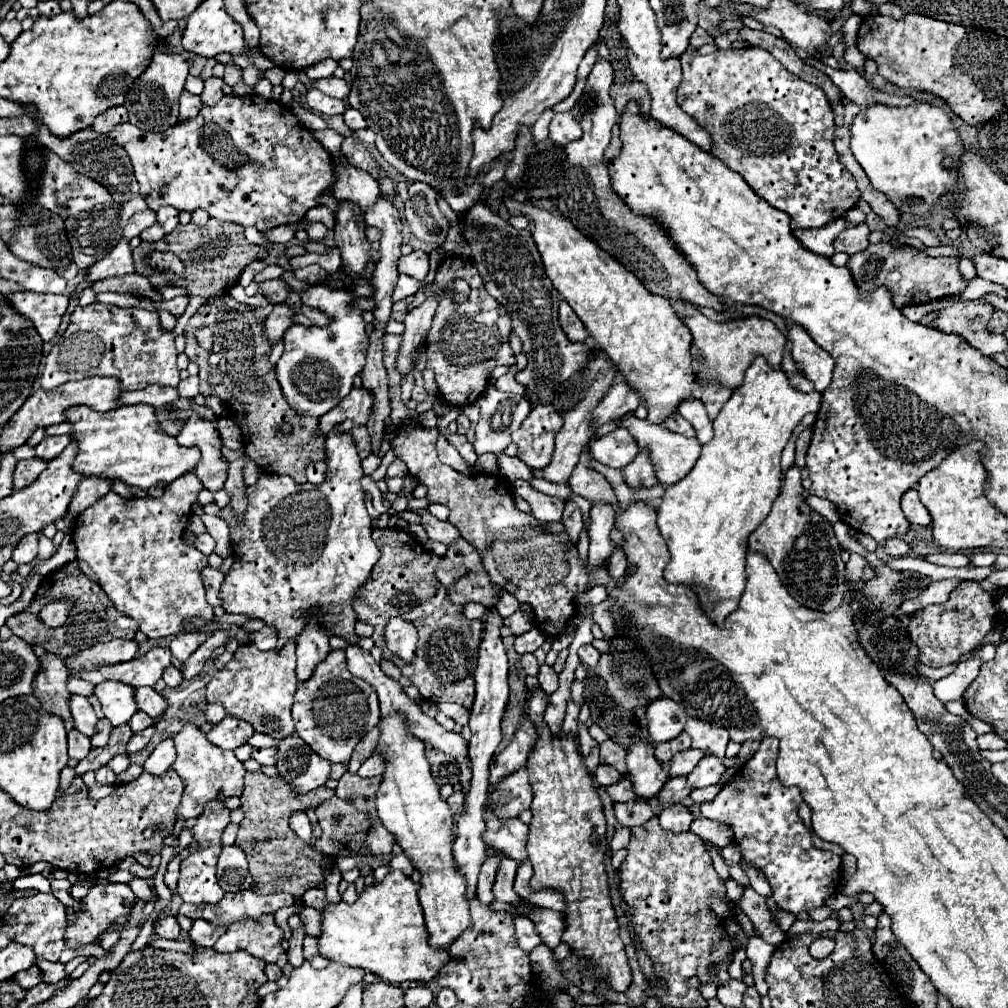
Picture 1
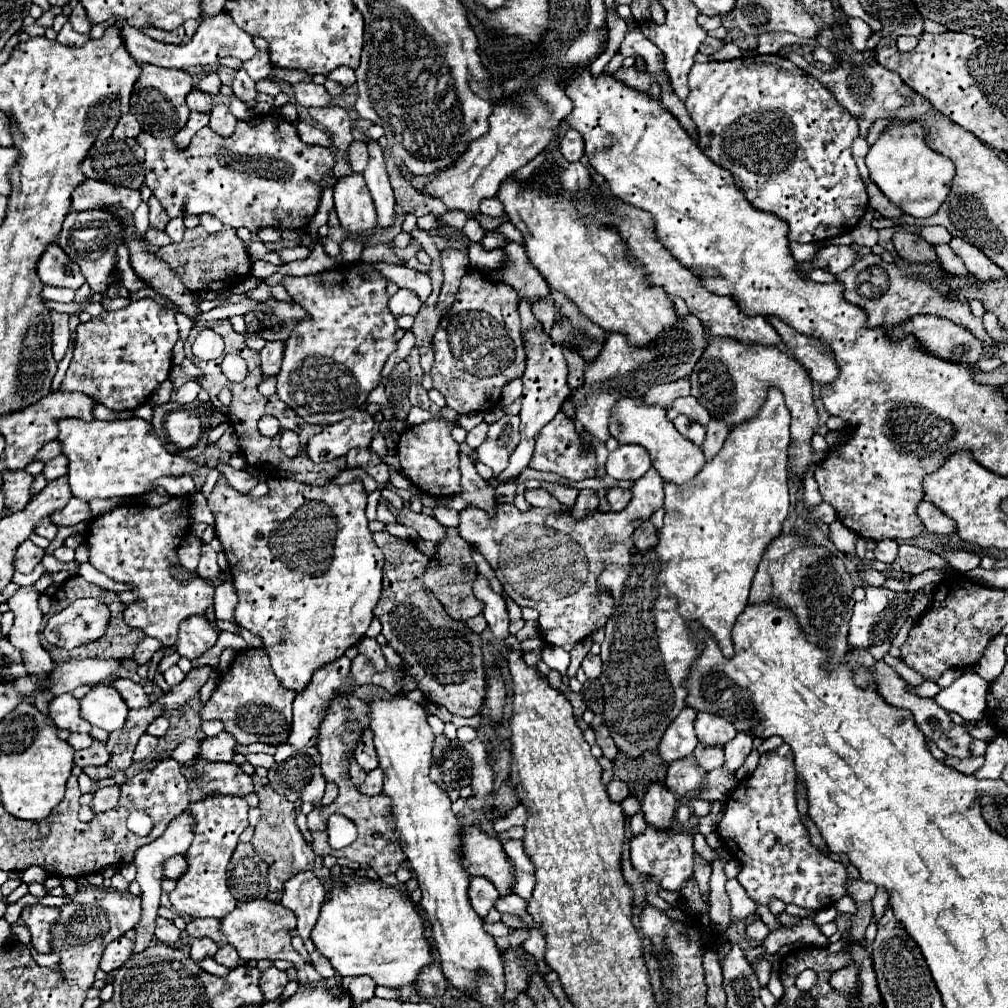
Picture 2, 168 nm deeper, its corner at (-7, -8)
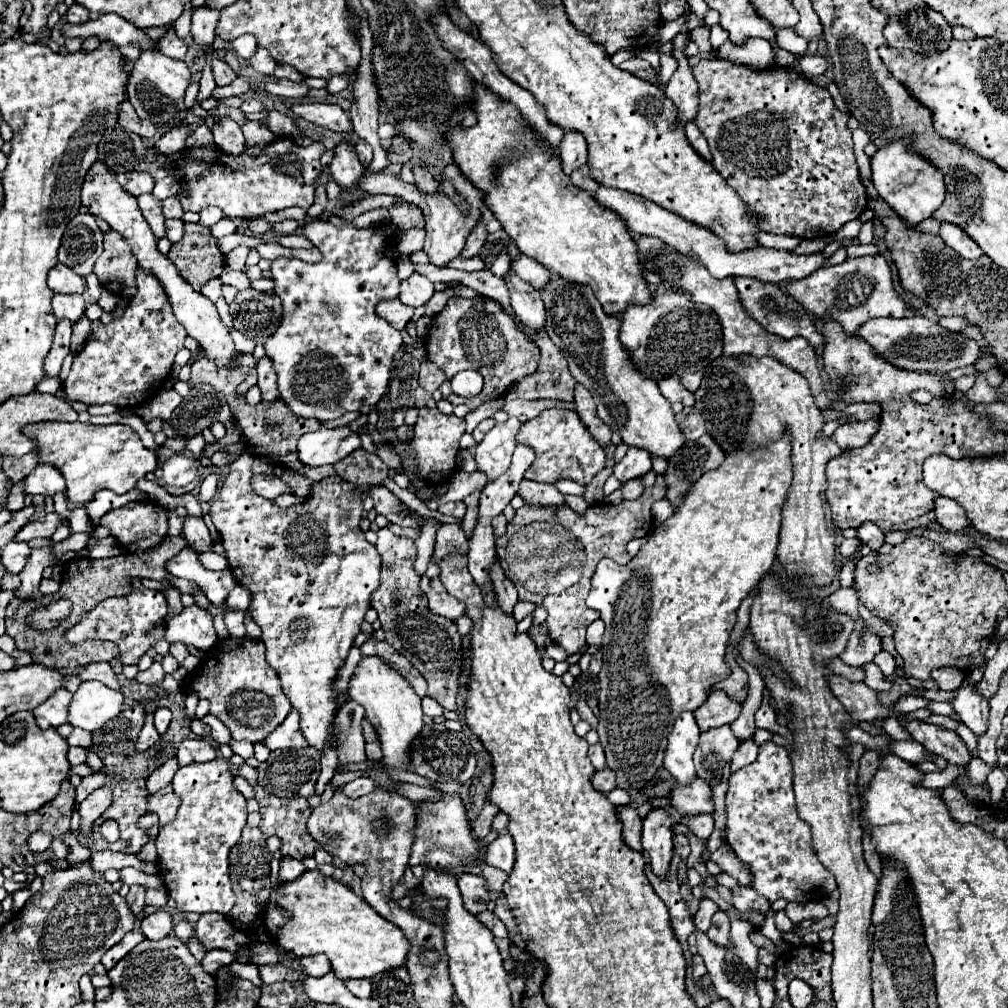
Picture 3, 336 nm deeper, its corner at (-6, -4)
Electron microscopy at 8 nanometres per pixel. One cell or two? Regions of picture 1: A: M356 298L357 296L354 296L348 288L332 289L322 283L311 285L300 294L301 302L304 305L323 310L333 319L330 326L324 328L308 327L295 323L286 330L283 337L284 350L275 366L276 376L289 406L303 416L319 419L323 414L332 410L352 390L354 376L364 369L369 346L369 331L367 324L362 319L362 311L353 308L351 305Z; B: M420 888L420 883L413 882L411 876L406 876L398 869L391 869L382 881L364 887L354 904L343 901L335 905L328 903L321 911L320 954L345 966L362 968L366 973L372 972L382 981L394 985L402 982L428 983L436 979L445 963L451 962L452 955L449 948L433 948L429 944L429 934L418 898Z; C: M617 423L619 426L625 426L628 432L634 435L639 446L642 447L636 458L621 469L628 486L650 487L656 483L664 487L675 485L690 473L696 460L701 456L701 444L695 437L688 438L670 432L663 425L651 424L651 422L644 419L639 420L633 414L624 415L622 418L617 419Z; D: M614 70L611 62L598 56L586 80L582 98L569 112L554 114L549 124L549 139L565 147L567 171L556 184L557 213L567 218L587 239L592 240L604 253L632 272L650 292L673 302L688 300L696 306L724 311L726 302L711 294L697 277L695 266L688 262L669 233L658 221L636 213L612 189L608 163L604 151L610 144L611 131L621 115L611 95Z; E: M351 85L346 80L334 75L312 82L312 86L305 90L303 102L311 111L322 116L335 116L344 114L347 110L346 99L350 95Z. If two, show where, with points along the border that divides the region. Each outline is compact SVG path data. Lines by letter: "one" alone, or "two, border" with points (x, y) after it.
A: one
B: one
C: two, border (642, 448), (648, 452), (655, 478), (659, 482)
D: two, border (568, 112), (579, 126), (580, 134), (565, 147)
E: two, border (312, 86), (317, 87), (328, 95), (345, 100)

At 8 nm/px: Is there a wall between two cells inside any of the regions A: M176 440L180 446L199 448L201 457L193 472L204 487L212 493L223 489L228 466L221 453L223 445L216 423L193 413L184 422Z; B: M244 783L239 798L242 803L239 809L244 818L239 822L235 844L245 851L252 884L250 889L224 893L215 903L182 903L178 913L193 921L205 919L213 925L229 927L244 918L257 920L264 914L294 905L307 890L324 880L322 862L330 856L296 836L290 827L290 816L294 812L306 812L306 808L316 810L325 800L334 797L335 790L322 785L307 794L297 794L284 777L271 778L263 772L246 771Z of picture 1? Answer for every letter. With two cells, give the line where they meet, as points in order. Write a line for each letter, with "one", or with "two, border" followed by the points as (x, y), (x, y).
A: one
B: two, border (248, 889), (258, 894), (284, 891), (290, 893), (297, 900)

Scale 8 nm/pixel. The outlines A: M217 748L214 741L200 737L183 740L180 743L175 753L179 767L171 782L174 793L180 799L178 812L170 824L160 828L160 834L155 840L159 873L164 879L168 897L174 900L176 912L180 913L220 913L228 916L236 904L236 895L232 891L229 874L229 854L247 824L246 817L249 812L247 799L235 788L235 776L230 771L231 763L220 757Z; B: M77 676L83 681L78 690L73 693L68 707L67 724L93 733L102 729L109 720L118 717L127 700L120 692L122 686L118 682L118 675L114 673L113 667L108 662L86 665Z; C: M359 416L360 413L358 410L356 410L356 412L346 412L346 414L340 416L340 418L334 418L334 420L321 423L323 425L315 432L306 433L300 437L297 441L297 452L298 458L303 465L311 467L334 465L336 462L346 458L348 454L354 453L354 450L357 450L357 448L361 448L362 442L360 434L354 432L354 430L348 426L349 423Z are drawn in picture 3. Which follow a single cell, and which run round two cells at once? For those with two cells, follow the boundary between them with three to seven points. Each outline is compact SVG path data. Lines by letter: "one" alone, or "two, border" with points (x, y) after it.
A: two, border (219, 756), (207, 761), (193, 762), (179, 767)
B: two, border (83, 681), (88, 679), (101, 681), (119, 691)
C: two, border (323, 424), (325, 427), (348, 424)

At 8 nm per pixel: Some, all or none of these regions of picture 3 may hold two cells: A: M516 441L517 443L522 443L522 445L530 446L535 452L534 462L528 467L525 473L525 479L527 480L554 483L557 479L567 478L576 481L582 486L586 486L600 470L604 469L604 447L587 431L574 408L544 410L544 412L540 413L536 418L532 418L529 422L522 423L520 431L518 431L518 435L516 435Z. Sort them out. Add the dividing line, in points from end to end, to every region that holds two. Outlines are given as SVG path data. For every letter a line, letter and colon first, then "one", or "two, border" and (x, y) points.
A: one

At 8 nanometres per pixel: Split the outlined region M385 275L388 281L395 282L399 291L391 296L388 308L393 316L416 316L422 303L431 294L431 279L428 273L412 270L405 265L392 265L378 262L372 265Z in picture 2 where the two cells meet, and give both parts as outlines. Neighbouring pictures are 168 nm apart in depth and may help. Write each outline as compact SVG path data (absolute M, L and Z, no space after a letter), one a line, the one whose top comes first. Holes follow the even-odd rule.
M378 262L372 265L375 270L385 275L388 281L395 282L397 286L409 290L419 298L421 303L431 294L431 279L428 273L412 270L405 265L392 265Z
M400 288L388 301L388 308L393 316L416 316L421 308L421 301L407 289Z

